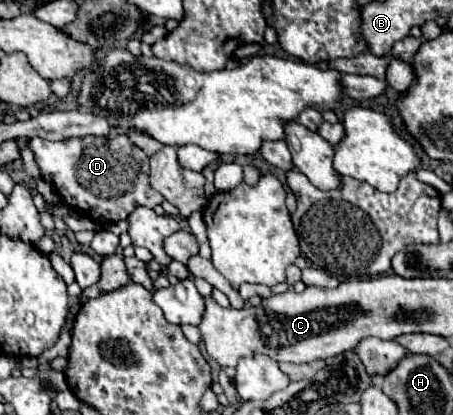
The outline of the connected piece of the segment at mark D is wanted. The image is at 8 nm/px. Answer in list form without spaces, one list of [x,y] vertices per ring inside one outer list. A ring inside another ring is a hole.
[[[111,132],[107,136],[69,138],[47,142],[31,138],[29,148],[41,168],[41,176],[57,188],[57,194],[67,206],[95,222],[117,222],[127,218],[135,208],[155,208],[165,198],[149,184],[149,156],[137,148],[127,134]]]

